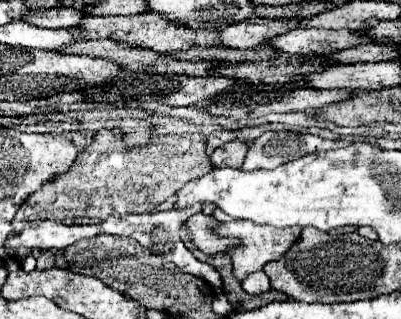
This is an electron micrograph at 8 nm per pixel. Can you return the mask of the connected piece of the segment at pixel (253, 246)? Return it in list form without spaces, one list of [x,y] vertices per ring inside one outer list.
[[[232,220],[232,222],[226,222],[226,224],[220,224],[214,228],[214,232],[218,236],[224,236],[224,238],[234,238],[238,240],[240,244],[230,248],[228,250],[228,256],[232,258],[232,264],[234,264],[234,276],[238,280],[242,280],[246,274],[250,272],[256,272],[256,270],[262,270],[262,266],[270,260],[280,260],[288,248],[294,244],[294,240],[300,238],[300,232],[302,228],[298,226],[290,226],[290,228],[270,228],[270,226],[258,226],[258,224],[252,224],[252,222],[244,222],[244,220]]]

